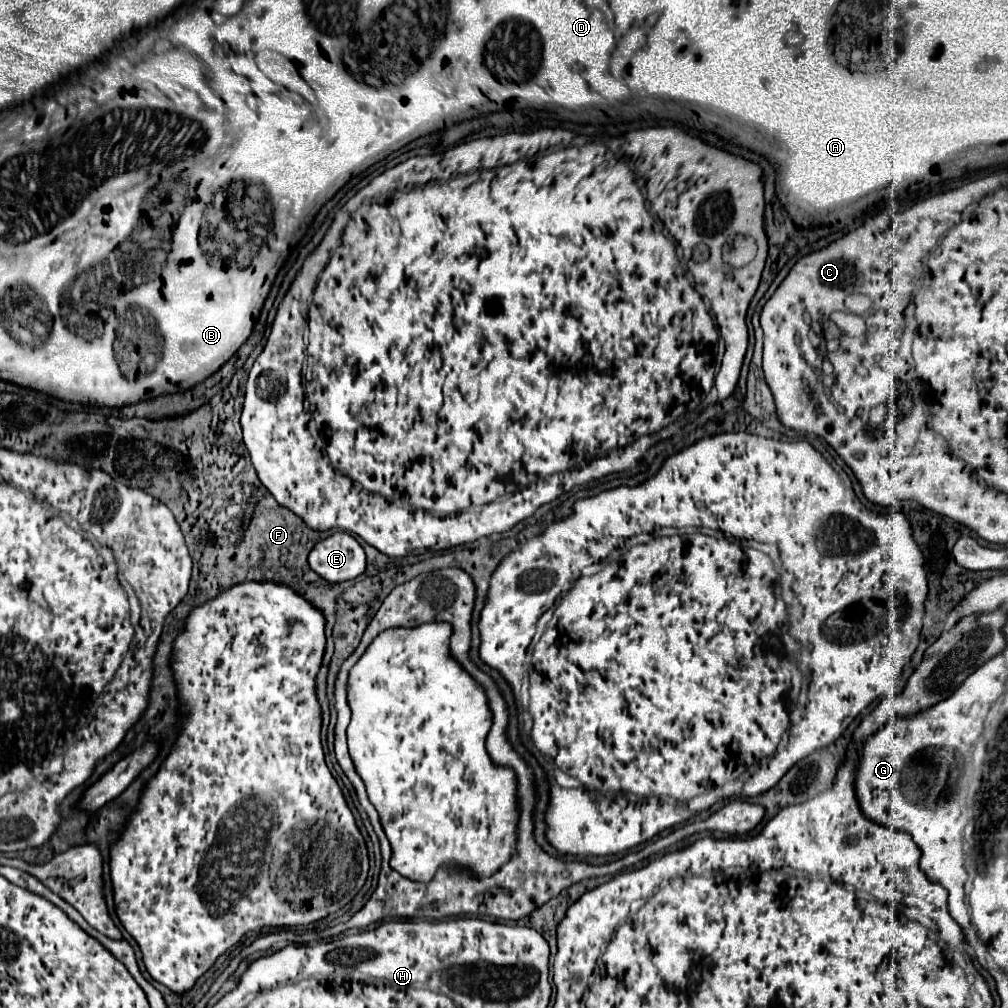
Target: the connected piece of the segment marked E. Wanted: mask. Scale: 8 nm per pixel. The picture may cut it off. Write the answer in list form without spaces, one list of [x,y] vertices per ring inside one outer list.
[[[335,532],[315,544],[309,566],[327,582],[353,580],[365,572],[365,552],[351,534]]]

